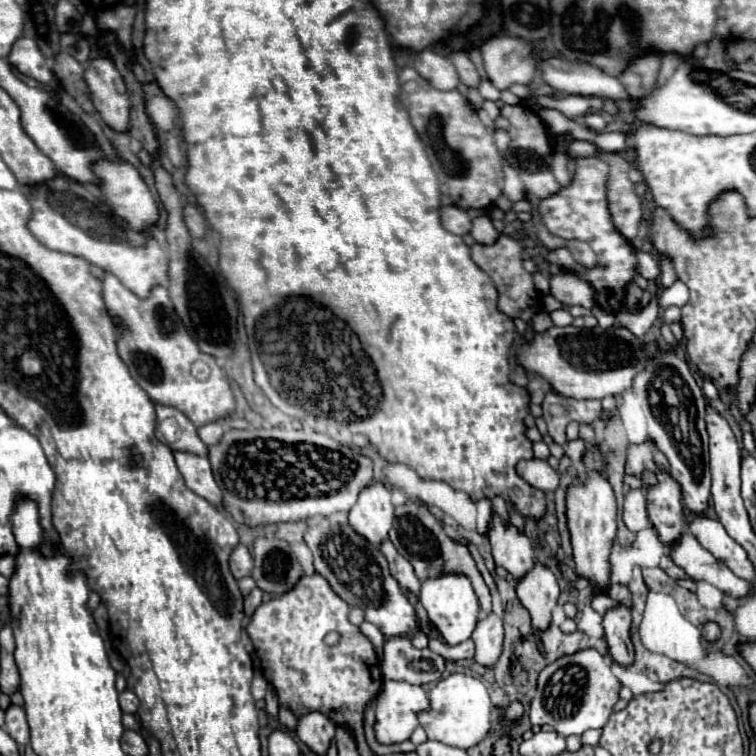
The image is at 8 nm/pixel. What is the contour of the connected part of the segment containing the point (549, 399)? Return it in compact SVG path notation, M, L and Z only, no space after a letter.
M547 392L547 394L545 394L545 400L543 400L543 420L547 422L549 436L551 436L559 446L565 446L565 442L567 442L567 438L565 438L565 426L567 426L571 420L577 420L577 418L573 418L571 414L593 414L593 420L595 420L595 418L599 418L599 414L601 414L601 400L575 400L575 398L567 398L567 396L555 394L555 392Z

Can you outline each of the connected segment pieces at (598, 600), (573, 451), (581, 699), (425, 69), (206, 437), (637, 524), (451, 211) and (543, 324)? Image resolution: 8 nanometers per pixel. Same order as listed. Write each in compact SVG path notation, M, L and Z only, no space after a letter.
M602 594L594 595L590 601L591 607L601 615L604 615L607 610L619 604L619 601L613 600L609 596Z
M581 438L571 440L571 442L567 442L567 446L565 446L565 456L569 456L573 462L581 462L583 452L585 452L585 442L583 442Z
M581 650L573 656L563 656L539 674L537 694L531 700L531 724L549 724L561 736L581 736L585 730L603 728L619 700L619 690L621 682L611 672L609 660L597 650Z
M429 48L413 54L413 68L437 90L453 90L459 84L459 76L449 58Z
M213 420L213 422L207 422L203 426L197 428L197 434L201 436L201 442L205 446L213 446L219 442L219 438L223 436L223 424L219 420Z
M644 487L631 489L627 492L623 520L631 532L647 528L649 514L647 513L646 489Z
M441 206L439 210L441 216L441 224L445 230L449 230L451 234L463 236L471 230L471 218L467 216L465 210L457 208L457 206Z
M539 312L539 314L533 316L533 320L531 320L531 330L533 330L533 332L545 332L545 330L549 330L551 326L553 326L553 322L551 322L551 318L549 318L547 312Z

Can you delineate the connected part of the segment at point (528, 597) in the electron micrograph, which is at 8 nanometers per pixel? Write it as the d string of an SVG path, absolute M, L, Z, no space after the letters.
M535 562L533 568L521 578L521 584L515 586L515 590L521 604L531 614L533 626L541 630L547 628L551 622L551 610L559 598L559 584L555 574L541 562Z

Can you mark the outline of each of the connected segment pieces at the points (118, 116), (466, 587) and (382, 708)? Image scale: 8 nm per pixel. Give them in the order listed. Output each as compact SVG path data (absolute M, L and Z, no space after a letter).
M109 56L93 58L85 70L85 82L91 90L93 104L113 130L129 126L129 96L115 60Z
M447 572L437 578L425 578L421 582L419 600L429 614L429 620L441 632L441 636L445 638L445 642L449 646L457 646L457 644L465 642L471 636L471 632L475 630L475 624L479 618L479 600L473 592L471 580L465 574Z
M383 682L377 696L377 722L375 738L379 744L399 744L411 738L419 726L417 712L427 710L427 692L421 686L405 682Z

